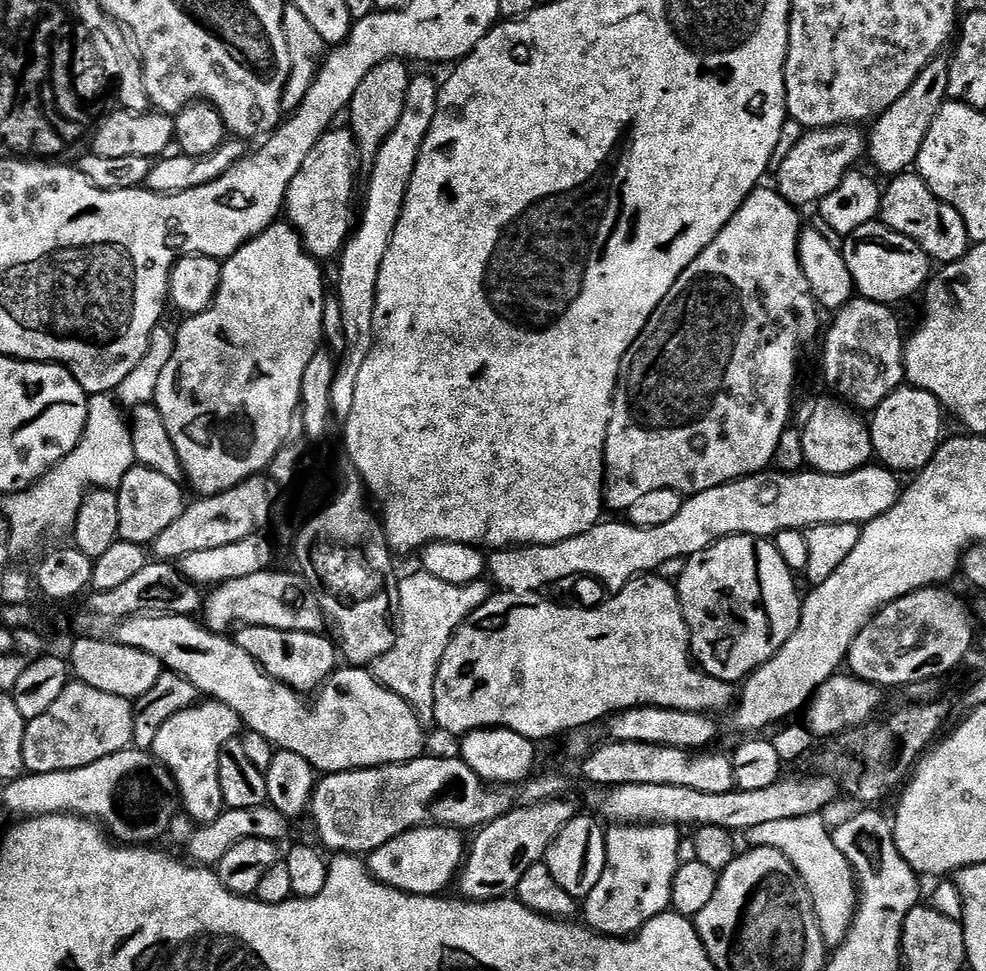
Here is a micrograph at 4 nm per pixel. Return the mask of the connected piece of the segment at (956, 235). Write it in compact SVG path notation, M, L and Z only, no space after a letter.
M915 171L896 174L883 189L879 219L898 234L906 234L918 242L937 265L953 264L961 260L970 247L966 222L953 204L942 202L926 186L924 179Z

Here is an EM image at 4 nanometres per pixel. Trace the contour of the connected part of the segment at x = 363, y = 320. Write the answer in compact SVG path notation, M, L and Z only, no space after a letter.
M426 74L413 75L406 92L406 101L397 126L387 136L371 161L370 180L364 196L364 213L359 213L358 223L348 237L343 252L338 257L340 273L336 276L334 294L342 310L342 330L344 331L344 351L336 360L334 382L330 386L330 400L333 413L337 417L347 417L354 406L354 389L358 386L358 374L366 362L374 342L374 306L378 294L378 274L382 270L382 258L390 250L390 238L398 226L402 206L406 200L406 190L417 165L421 144L433 124L437 112L439 83Z

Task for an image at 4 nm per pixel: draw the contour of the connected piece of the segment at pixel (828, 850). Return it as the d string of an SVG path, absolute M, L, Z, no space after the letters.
M823 815L786 818L782 822L766 822L761 826L759 838L761 848L773 848L786 854L808 883L814 902L816 917L824 935L825 945L839 946L844 943L852 929L852 920L858 907L858 879L852 871L852 864L838 850L830 828L824 825Z

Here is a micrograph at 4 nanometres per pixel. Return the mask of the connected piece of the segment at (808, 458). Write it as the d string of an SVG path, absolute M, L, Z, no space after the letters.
M836 396L820 399L804 425L803 452L805 463L819 472L844 473L865 467L875 455L869 423L847 401Z

